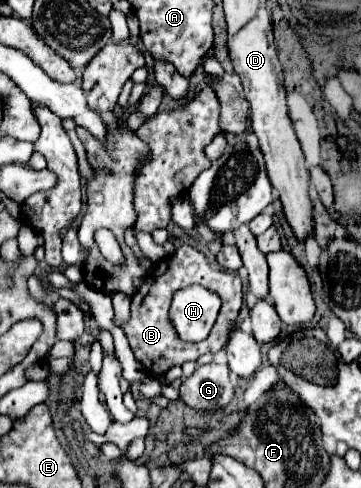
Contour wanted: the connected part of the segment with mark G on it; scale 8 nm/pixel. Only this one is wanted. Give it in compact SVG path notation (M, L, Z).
M208 363L198 367L180 385L180 399L198 413L214 413L228 407L234 399L228 365Z

